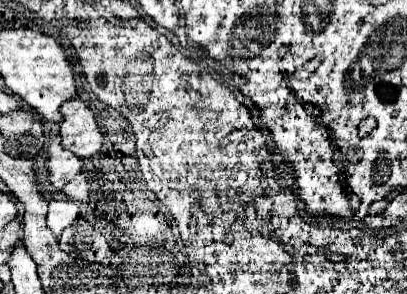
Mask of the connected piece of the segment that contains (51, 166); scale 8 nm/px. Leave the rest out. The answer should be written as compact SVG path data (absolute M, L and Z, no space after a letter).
M53 141L49 145L49 163L47 169L51 173L51 183L55 185L57 191L61 191L69 181L73 181L73 177L77 173L81 173L83 169L83 159L77 157L75 153L71 153L69 149L65 149L61 145L61 141Z

